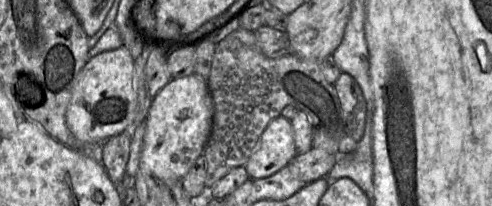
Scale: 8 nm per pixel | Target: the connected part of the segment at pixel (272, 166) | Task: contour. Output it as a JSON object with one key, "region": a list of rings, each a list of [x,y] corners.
{"region":[[[279,116],[263,131],[257,149],[244,167],[250,178],[266,178],[287,166],[296,155],[291,121]]]}

